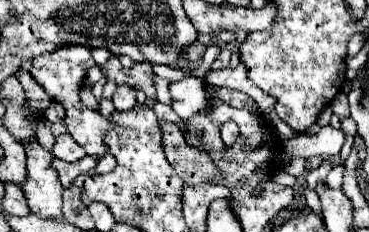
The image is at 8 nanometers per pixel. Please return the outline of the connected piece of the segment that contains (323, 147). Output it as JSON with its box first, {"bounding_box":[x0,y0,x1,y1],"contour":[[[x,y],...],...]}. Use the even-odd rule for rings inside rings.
{"bounding_box":[284,127,346,157],"contour":[[[322,127],[316,135],[298,135],[290,141],[284,141],[286,153],[296,157],[336,157],[346,141],[342,129]]]}

